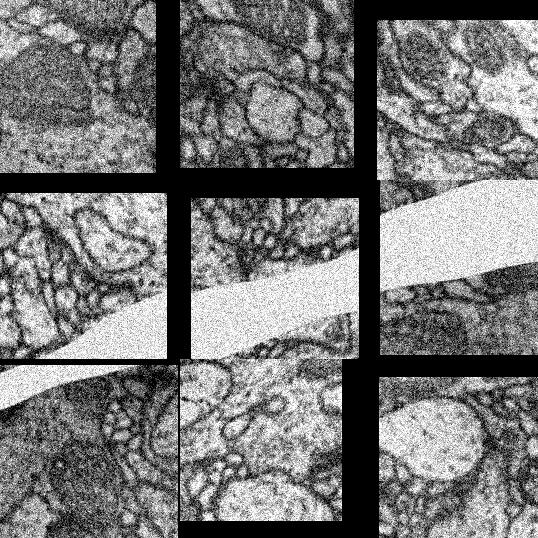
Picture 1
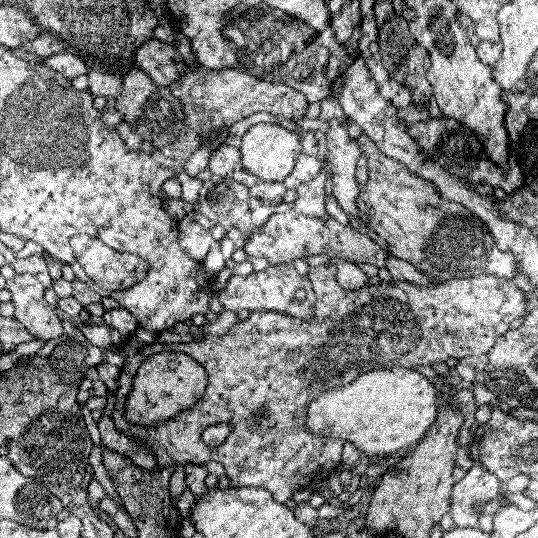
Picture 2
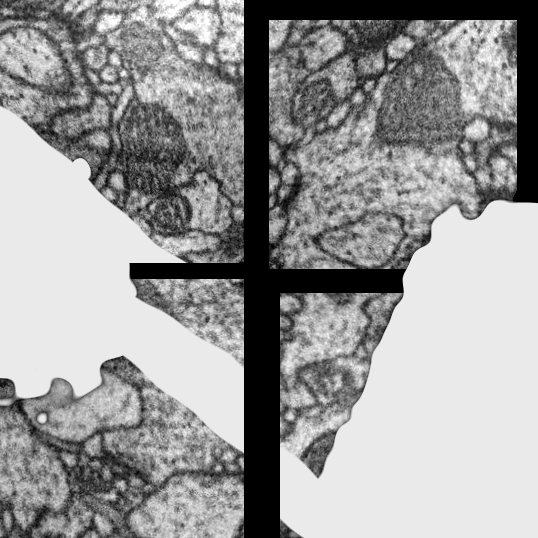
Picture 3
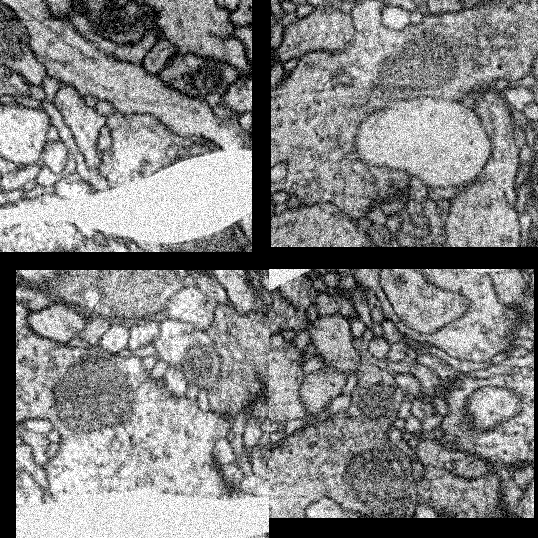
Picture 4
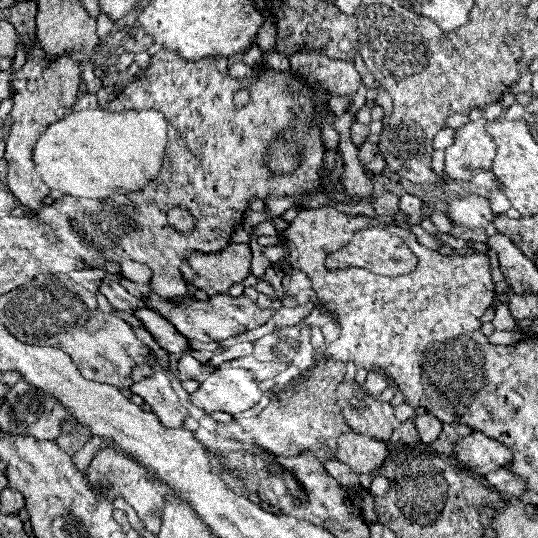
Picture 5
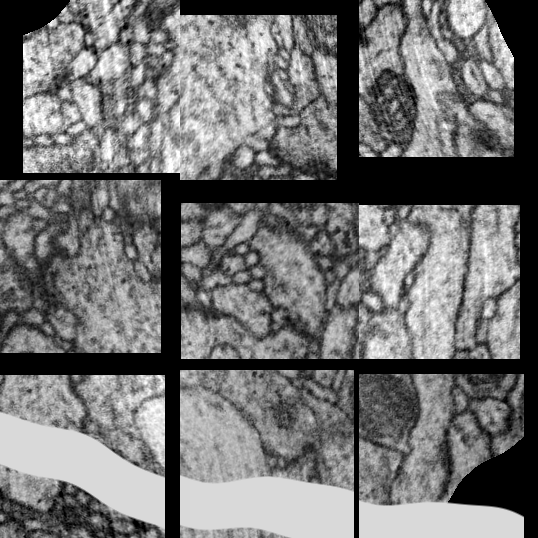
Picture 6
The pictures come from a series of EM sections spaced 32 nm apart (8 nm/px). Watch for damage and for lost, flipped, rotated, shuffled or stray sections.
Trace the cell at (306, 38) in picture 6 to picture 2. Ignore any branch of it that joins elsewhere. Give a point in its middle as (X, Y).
(106, 85)

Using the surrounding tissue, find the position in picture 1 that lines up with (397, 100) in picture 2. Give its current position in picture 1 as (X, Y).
(426, 97)

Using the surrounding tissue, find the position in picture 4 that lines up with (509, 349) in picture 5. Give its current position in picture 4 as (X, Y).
(32, 415)

